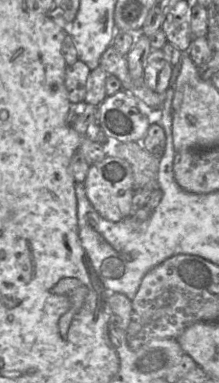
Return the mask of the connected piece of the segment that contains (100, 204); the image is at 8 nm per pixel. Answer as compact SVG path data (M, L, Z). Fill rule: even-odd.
M107 154L102 161L90 165L83 184L88 200L104 219L120 222L130 215L135 183L132 168L125 159Z

